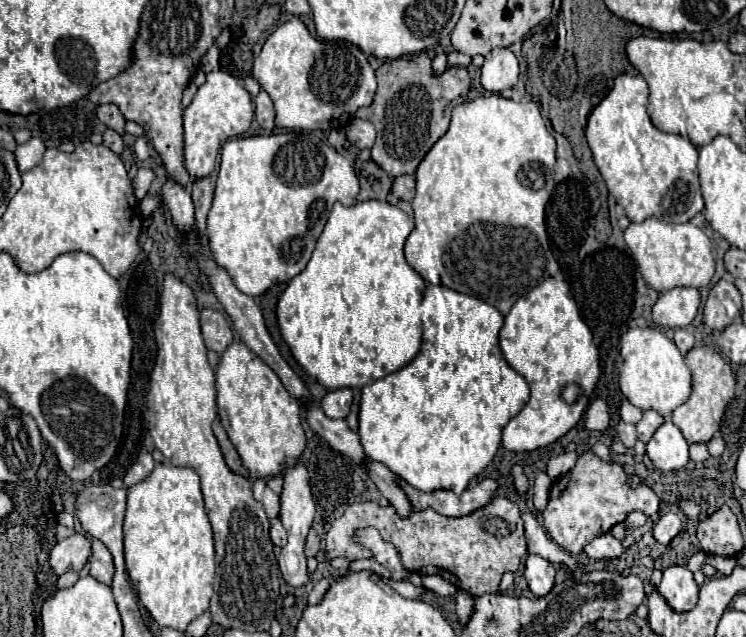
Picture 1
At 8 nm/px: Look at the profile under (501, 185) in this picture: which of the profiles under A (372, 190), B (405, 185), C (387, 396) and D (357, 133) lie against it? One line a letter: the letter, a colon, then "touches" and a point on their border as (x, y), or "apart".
A: apart
B: touches (415, 187)
C: touches (473, 296)
D: apart

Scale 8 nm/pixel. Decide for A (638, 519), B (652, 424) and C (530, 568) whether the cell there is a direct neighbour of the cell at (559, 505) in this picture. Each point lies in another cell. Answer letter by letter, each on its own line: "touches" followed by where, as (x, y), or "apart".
A: touches (635, 510)
B: apart
C: apart

